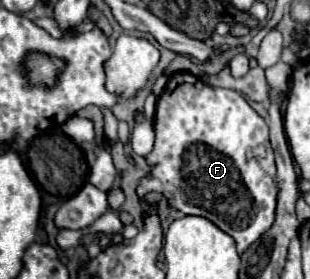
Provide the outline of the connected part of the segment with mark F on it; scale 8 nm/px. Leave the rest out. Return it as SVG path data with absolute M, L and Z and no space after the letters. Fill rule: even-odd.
M177 72L171 76L171 80L167 82L163 94L159 96L157 102L157 110L155 110L155 148L151 154L147 154L147 162L151 166L151 176L143 178L139 184L139 196L145 196L147 192L161 192L169 198L169 204L175 206L177 210L181 210L183 214L195 214L195 216L203 216L207 220L211 220L213 224L217 224L223 232L227 232L229 236L235 238L237 242L237 252L243 254L243 250L247 250L263 232L267 232L275 220L275 198L277 198L277 186L275 186L275 160L273 160L273 150L269 144L269 126L267 122L243 100L243 96L239 96L239 92L235 90L227 90L227 88L213 88L201 82L201 78L189 74L189 72Z

